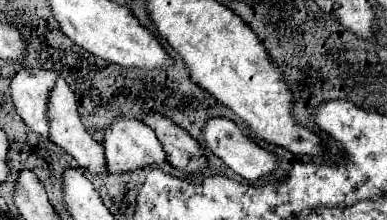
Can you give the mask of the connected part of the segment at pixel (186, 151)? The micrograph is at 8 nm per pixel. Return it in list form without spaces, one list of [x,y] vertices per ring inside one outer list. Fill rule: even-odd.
[[[150,112],[144,116],[144,124],[148,124],[158,140],[162,142],[168,162],[188,174],[198,174],[206,168],[206,156],[202,146],[182,128],[178,128],[172,120],[166,120],[164,116],[158,116],[156,112]]]

